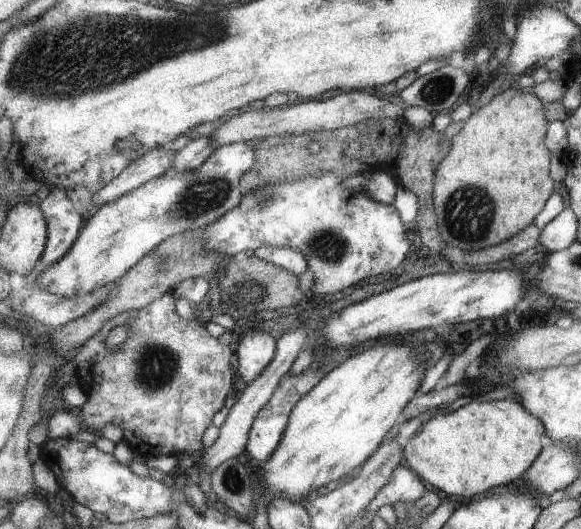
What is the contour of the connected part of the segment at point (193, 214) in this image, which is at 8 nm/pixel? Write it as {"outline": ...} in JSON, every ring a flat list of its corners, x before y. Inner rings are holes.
{"outline":[[252,142,217,147,215,153,200,168,187,171,171,168,166,174,153,178,121,199,91,212,92,217,88,219,71,251,42,277,42,284,55,295,73,297,87,295,110,283,117,283,165,240,185,233,188,229,209,227,231,210,237,209,244,198,241,192,241,176,256,166,256,154,257,150]]}

